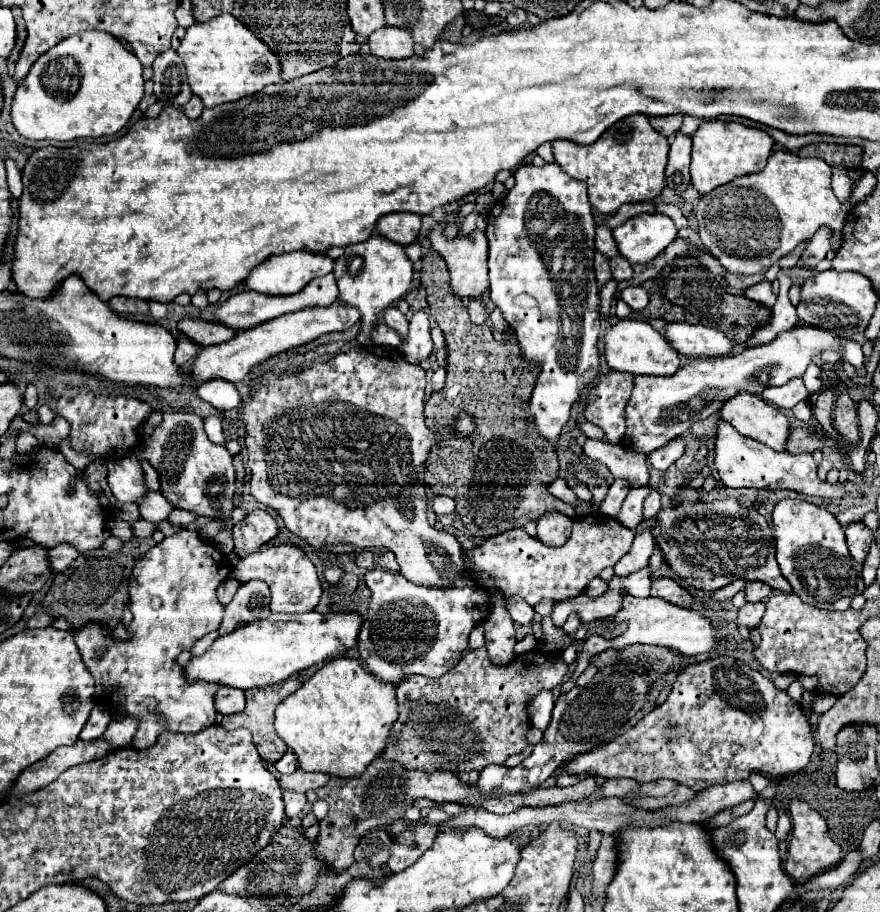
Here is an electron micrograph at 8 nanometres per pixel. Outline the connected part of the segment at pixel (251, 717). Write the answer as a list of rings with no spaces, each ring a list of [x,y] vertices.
[[[292,676],[292,678],[288,678],[288,680],[280,682],[280,684],[274,684],[274,686],[250,688],[250,690],[246,692],[246,708],[244,708],[244,712],[232,714],[232,716],[224,716],[222,728],[226,728],[226,730],[234,730],[234,728],[240,728],[240,726],[242,726],[242,728],[248,728],[248,730],[252,732],[254,744],[256,744],[262,760],[266,760],[266,762],[270,762],[270,764],[278,762],[280,756],[286,754],[288,746],[284,744],[284,740],[280,740],[280,736],[278,736],[276,730],[274,730],[274,710],[276,710],[278,702],[282,702],[282,700],[284,700],[288,694],[292,694],[298,686],[300,686],[300,680],[294,680],[294,676]]]

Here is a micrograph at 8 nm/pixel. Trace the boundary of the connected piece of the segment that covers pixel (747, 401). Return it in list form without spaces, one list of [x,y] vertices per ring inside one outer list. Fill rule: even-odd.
[[[740,392],[722,406],[720,414],[740,434],[762,442],[776,452],[786,450],[790,424],[778,408],[772,408],[760,396]]]

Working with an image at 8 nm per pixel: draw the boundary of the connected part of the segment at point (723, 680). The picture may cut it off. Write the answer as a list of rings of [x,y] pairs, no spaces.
[[[716,656],[712,660],[684,668],[674,684],[672,694],[662,706],[648,712],[636,726],[618,736],[614,742],[574,756],[566,764],[566,772],[592,772],[602,778],[632,778],[636,782],[668,778],[692,788],[694,792],[702,792],[714,784],[748,780],[752,772],[760,772],[770,778],[800,772],[810,762],[812,752],[814,736],[800,704],[794,702],[784,690],[778,690],[772,680],[746,666],[744,662],[732,656]]]

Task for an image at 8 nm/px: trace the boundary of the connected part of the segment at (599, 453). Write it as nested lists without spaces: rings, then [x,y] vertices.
[[[588,438],[582,444],[582,452],[592,460],[604,462],[608,470],[612,470],[614,478],[626,478],[632,484],[640,484],[640,486],[644,486],[650,478],[646,466],[646,454],[620,448],[620,446],[608,446],[606,442],[592,440],[592,438]]]

